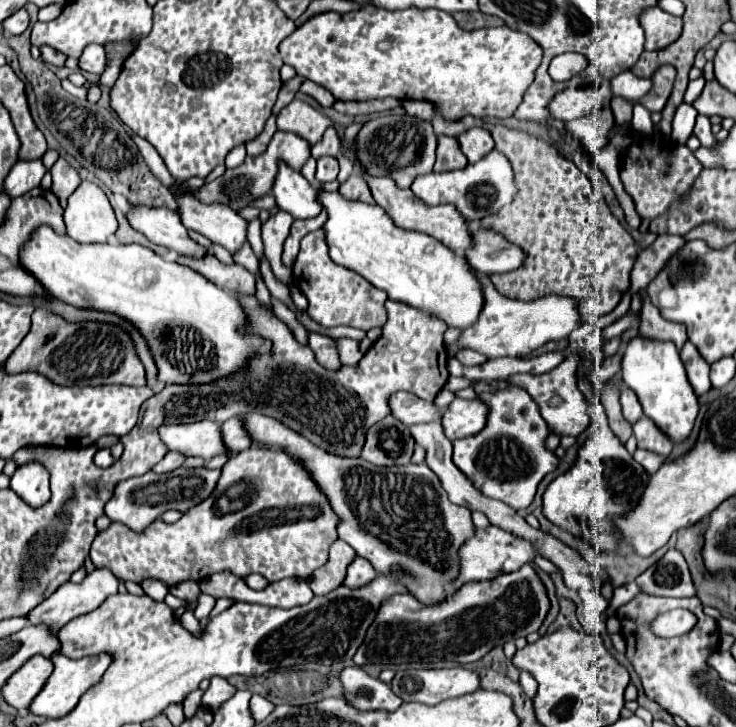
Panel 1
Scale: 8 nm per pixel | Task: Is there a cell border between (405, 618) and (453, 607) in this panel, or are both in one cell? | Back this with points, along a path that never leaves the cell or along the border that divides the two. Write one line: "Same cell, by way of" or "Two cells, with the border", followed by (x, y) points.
Same cell, by way of (429, 621)

